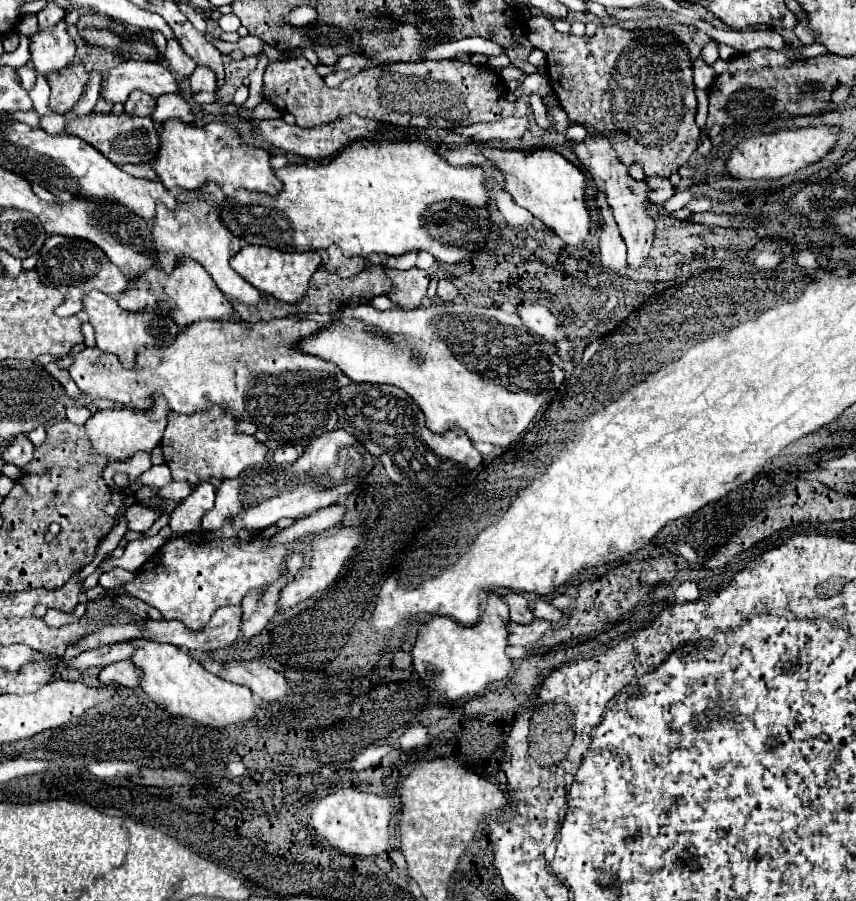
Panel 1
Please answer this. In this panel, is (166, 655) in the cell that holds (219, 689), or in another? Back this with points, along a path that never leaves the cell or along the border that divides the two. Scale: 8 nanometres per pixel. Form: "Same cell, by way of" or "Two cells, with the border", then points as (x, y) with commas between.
Same cell, by way of (206, 695)

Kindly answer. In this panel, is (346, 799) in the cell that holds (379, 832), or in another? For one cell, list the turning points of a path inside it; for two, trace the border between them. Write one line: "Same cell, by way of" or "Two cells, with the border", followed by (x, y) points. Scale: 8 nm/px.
Same cell, by way of (377, 833), (361, 815)

